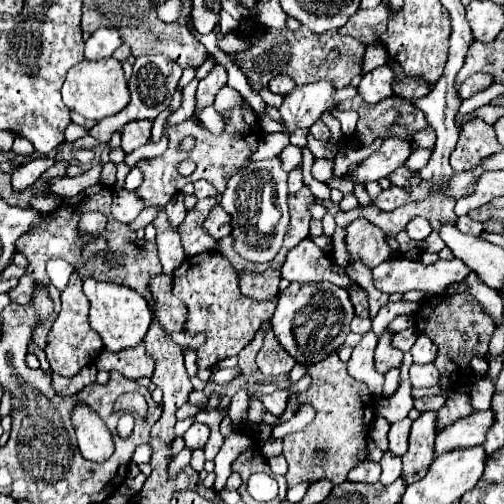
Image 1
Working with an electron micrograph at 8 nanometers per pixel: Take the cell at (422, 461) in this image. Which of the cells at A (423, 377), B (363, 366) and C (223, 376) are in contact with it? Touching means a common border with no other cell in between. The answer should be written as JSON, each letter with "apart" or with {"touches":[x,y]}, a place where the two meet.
{"A":"apart","B":"apart","C":"apart"}

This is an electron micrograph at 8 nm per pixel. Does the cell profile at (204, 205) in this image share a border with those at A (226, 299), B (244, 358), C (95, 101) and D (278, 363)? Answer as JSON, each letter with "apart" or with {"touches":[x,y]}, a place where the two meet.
{"A":{"touches":[200,253]},"B":"apart","C":"apart","D":"apart"}

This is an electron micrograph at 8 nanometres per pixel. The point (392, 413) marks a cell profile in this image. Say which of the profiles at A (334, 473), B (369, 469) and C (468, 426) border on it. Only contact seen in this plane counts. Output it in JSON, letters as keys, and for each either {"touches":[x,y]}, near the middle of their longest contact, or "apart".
{"A":{"touches":[375,407]},"B":"apart","C":"apart"}

